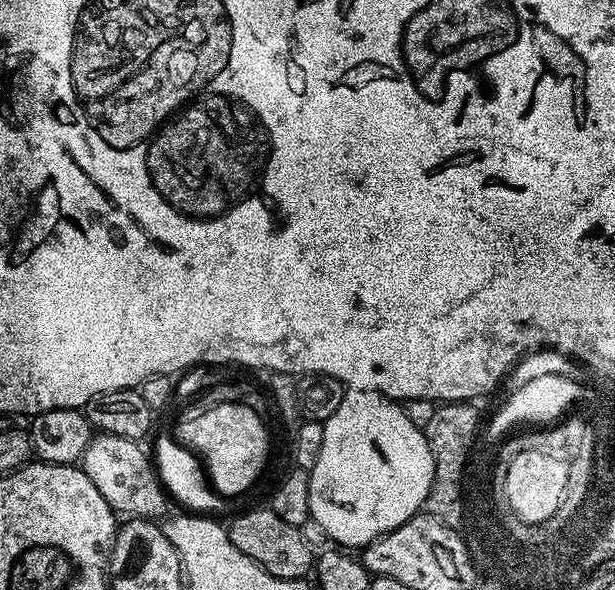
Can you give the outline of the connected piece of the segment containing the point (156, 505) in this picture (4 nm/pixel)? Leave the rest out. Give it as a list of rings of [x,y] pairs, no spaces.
[[[103,433],[93,434],[90,445],[84,450],[82,469],[86,477],[94,481],[98,493],[106,497],[113,511],[124,517],[156,521],[165,514],[163,511],[167,509],[170,499],[149,452],[147,455],[140,446],[134,439]]]

